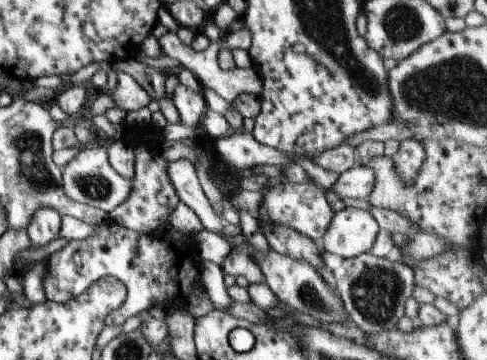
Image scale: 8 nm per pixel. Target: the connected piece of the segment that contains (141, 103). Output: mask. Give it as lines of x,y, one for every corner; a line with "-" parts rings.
116,71
117,87
109,93
115,100
117,107
123,110
123,114
131,114
131,111
148,106
152,100
149,94
124,71

